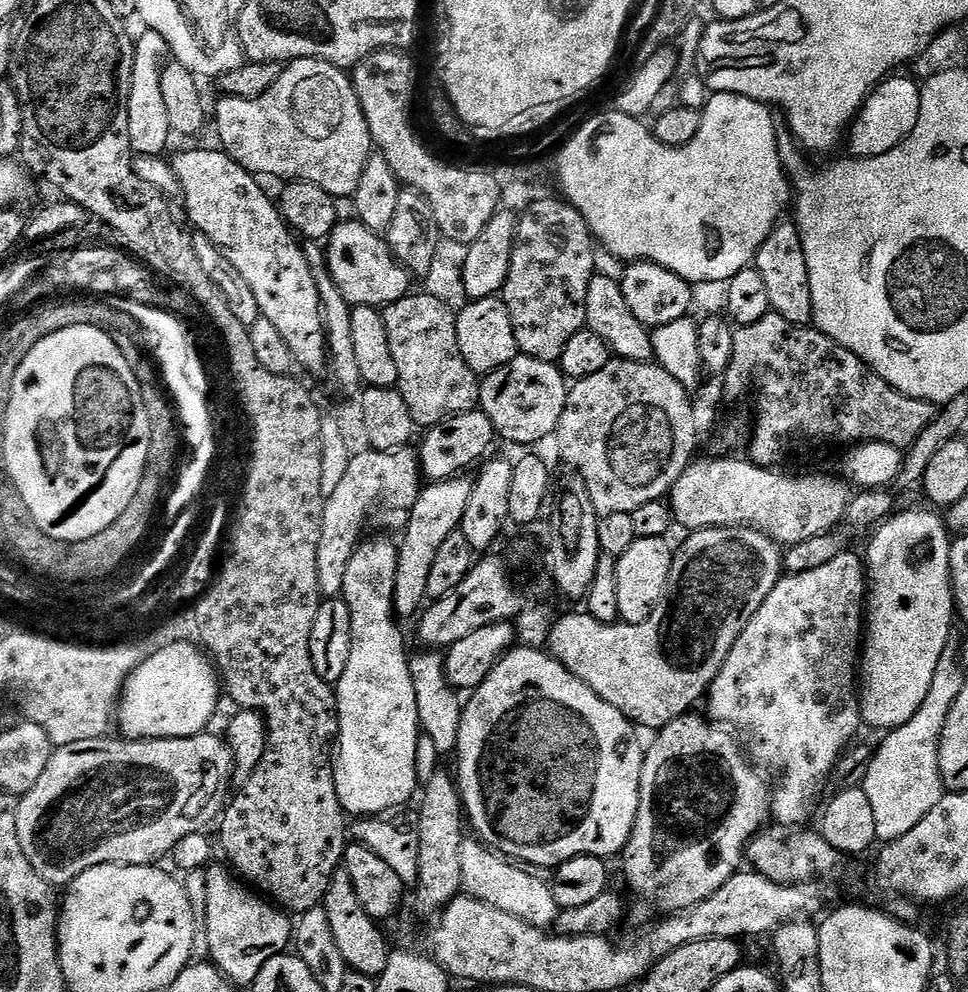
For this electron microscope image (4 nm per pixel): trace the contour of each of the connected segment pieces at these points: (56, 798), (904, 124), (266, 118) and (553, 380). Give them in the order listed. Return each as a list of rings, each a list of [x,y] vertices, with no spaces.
[[[201,734],[199,736],[187,736],[186,738],[174,738],[173,740],[126,740],[123,738],[105,738],[103,740],[91,740],[90,742],[70,742],[66,746],[61,748],[56,748],[53,751],[50,762],[46,762],[46,770],[42,770],[42,778],[38,778],[38,782],[34,782],[34,786],[30,791],[23,793],[19,797],[16,806],[16,821],[18,822],[18,842],[22,842],[22,854],[26,854],[26,858],[30,862],[30,866],[34,866],[34,870],[38,873],[42,879],[45,880],[50,885],[53,886],[67,886],[76,880],[80,875],[85,872],[88,868],[93,868],[94,866],[102,866],[103,864],[122,864],[125,866],[142,866],[147,868],[149,866],[156,866],[161,863],[160,859],[165,856],[165,858],[171,857],[172,852],[176,849],[176,844],[182,842],[182,838],[186,838],[186,834],[194,834],[195,832],[203,832],[209,826],[208,823],[215,821],[217,817],[223,813],[226,807],[226,801],[229,799],[230,791],[228,792],[228,787],[234,784],[234,765],[232,763],[232,751],[228,749],[227,743],[223,739],[220,740],[216,736],[208,736],[209,734]]]
[[[893,74],[880,81],[857,112],[856,119],[846,133],[846,148],[848,144],[852,151],[849,153],[853,157],[886,154],[886,150],[894,150],[894,146],[903,142],[914,130],[914,126],[918,126],[921,85],[915,84],[908,76],[900,75],[904,74]]]
[[[294,60],[281,71],[278,82],[274,82],[274,86],[270,86],[270,90],[266,90],[266,94],[249,100],[226,95],[221,95],[219,99],[220,101],[216,104],[216,116],[214,112],[216,132],[220,135],[219,147],[227,152],[230,158],[234,158],[234,162],[238,162],[238,166],[242,166],[247,172],[252,173],[257,178],[277,176],[280,182],[301,180],[302,182],[310,182],[314,186],[322,186],[322,190],[326,190],[335,197],[355,197],[358,182],[362,182],[362,170],[366,170],[366,162],[374,154],[374,145],[370,134],[370,126],[366,126],[366,114],[362,114],[362,106],[358,102],[358,94],[352,85],[352,77],[345,69],[335,68],[327,60]]]
[[[518,354],[507,364],[498,370],[489,372],[480,380],[479,411],[490,418],[497,437],[502,441],[509,440],[512,444],[536,444],[555,433],[558,426],[558,418],[562,418],[562,410],[566,410],[566,398],[568,397],[569,381],[556,364],[542,362],[538,358]]]

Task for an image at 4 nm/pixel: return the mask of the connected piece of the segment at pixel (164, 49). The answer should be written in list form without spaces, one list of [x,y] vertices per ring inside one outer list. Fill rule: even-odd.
[[[144,30],[141,31],[141,36],[138,35],[134,40],[134,58],[132,59],[132,77],[130,78],[130,90],[128,91],[128,113],[130,114],[130,142],[132,143],[132,151],[136,156],[164,156],[167,153],[168,139],[173,139],[174,133],[170,126],[170,117],[166,114],[166,102],[162,98],[162,74],[161,68],[164,67],[166,61],[170,56],[170,49],[168,44],[162,38],[162,34],[159,30]]]

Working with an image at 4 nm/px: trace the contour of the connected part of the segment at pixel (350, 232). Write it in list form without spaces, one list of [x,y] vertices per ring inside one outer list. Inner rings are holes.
[[[358,219],[337,223],[328,235],[326,263],[338,290],[342,290],[342,298],[353,308],[370,306],[383,310],[413,291],[414,277],[390,250],[387,239]]]

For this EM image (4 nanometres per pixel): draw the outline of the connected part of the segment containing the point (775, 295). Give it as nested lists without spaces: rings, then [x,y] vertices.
[[[781,222],[776,229],[762,242],[754,261],[758,274],[762,274],[766,282],[766,290],[770,297],[770,309],[777,312],[786,322],[791,324],[813,323],[812,295],[810,294],[810,270],[806,266],[806,250],[802,250],[800,229],[792,222]]]

